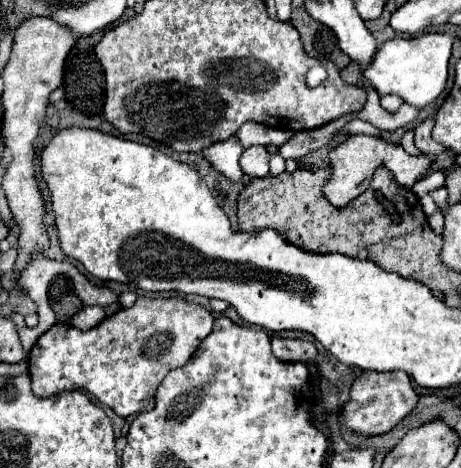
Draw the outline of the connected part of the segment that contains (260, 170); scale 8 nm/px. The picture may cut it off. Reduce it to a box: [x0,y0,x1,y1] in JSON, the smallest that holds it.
[240,146,270,177]

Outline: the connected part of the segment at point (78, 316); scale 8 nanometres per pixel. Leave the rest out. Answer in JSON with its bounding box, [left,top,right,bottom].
[72,306,104,330]

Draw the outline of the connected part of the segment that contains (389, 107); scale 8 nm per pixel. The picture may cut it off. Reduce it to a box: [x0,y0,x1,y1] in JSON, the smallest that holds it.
[380,96,404,114]

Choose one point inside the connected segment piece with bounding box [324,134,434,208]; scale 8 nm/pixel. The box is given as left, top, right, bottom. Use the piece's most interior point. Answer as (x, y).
(353, 162)

